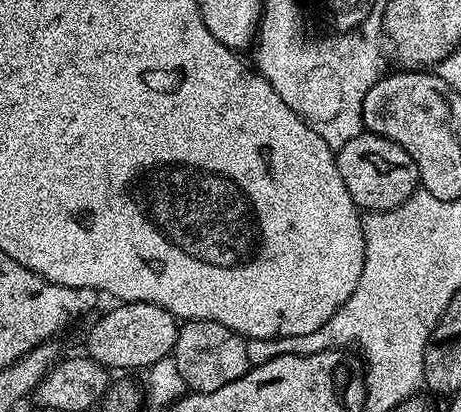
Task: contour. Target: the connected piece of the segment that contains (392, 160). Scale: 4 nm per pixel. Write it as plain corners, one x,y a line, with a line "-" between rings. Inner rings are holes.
364,131
349,139
345,147
337,150
335,162
337,171
341,171
341,183
345,183
345,191
349,191
353,203
363,211
384,213
396,209
420,188
419,172
411,156
397,143
376,133

